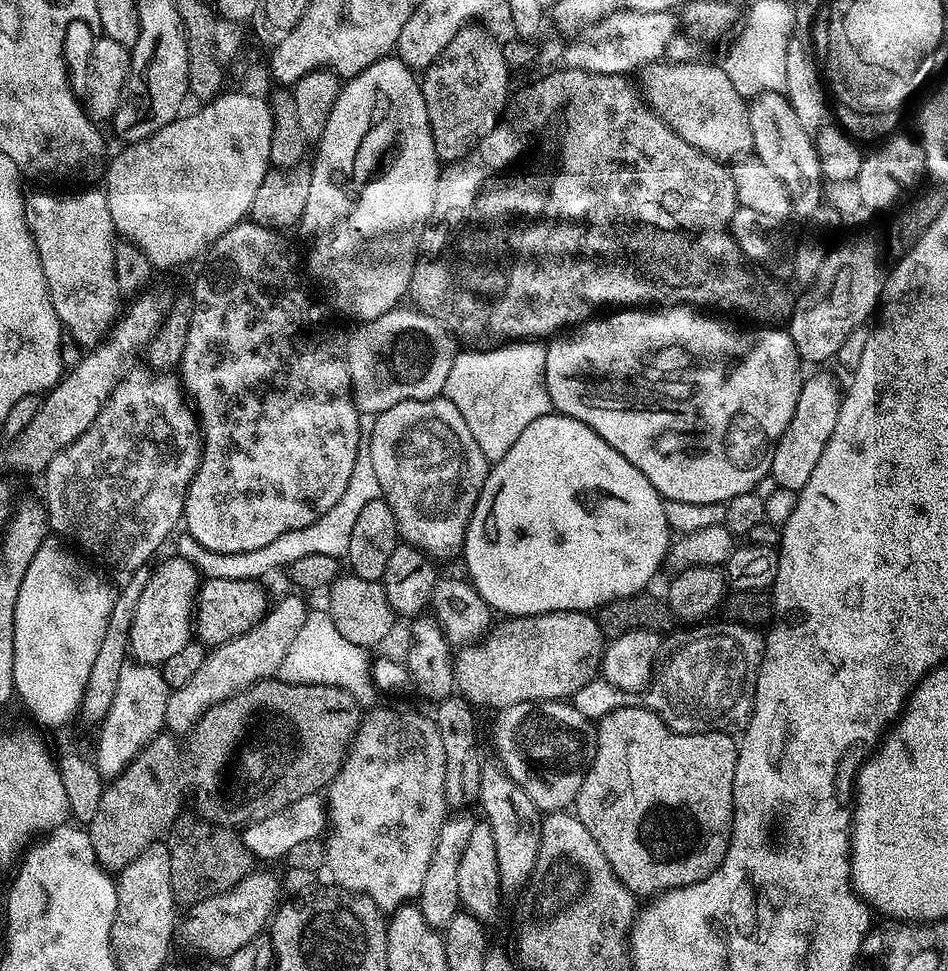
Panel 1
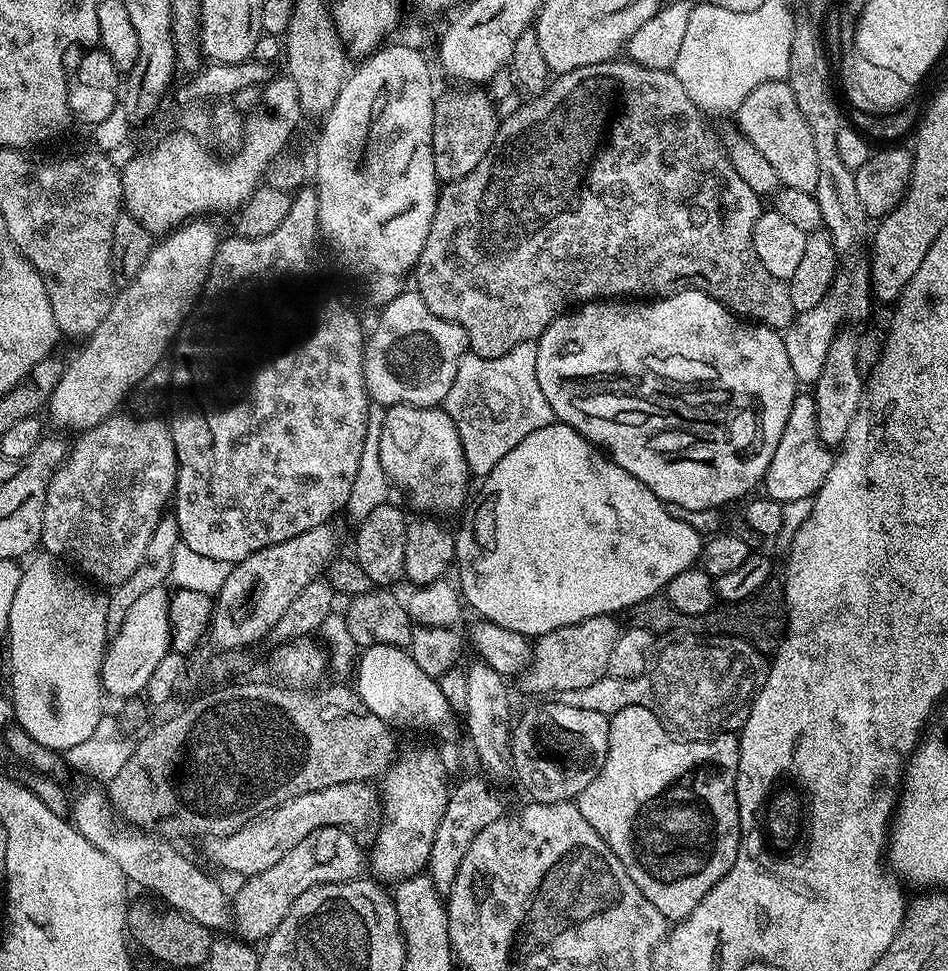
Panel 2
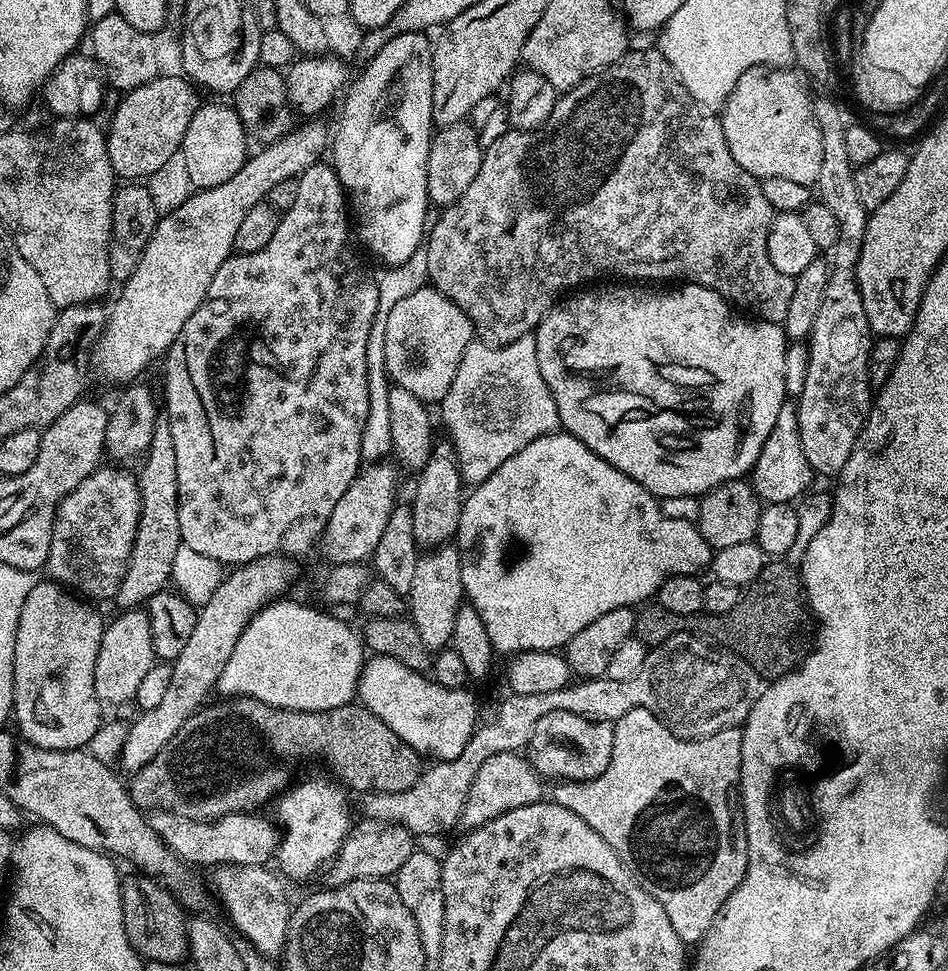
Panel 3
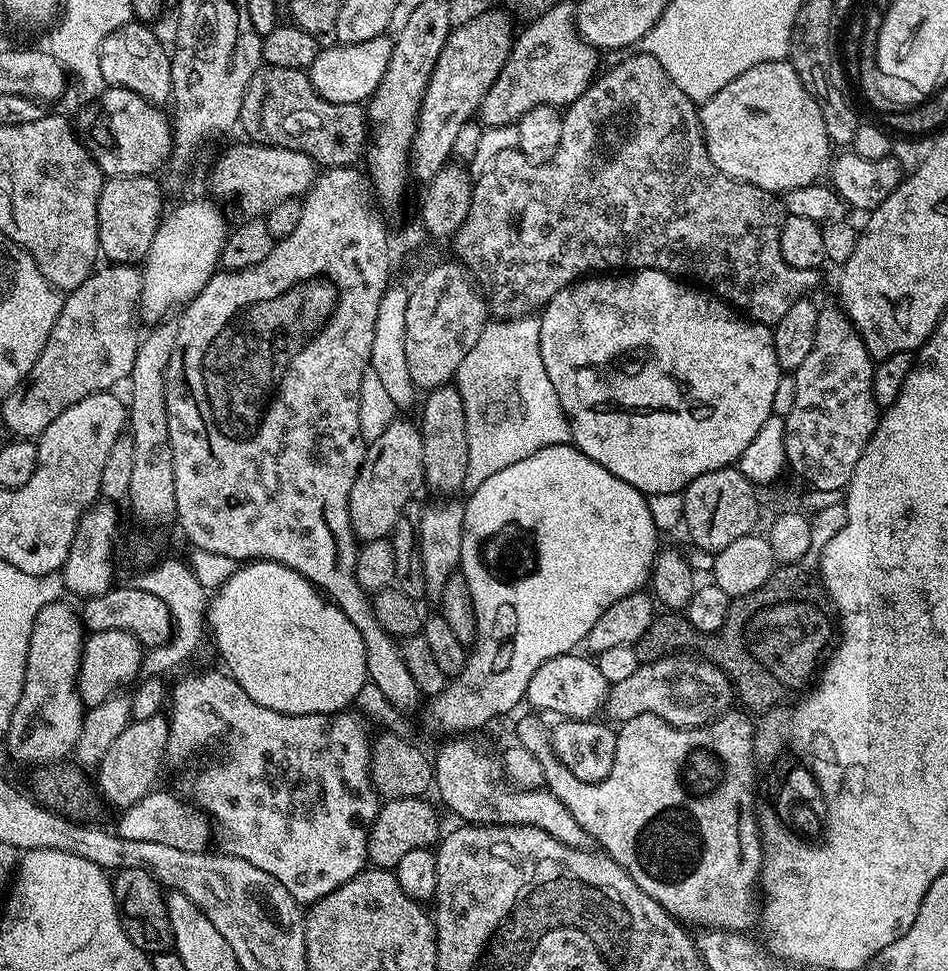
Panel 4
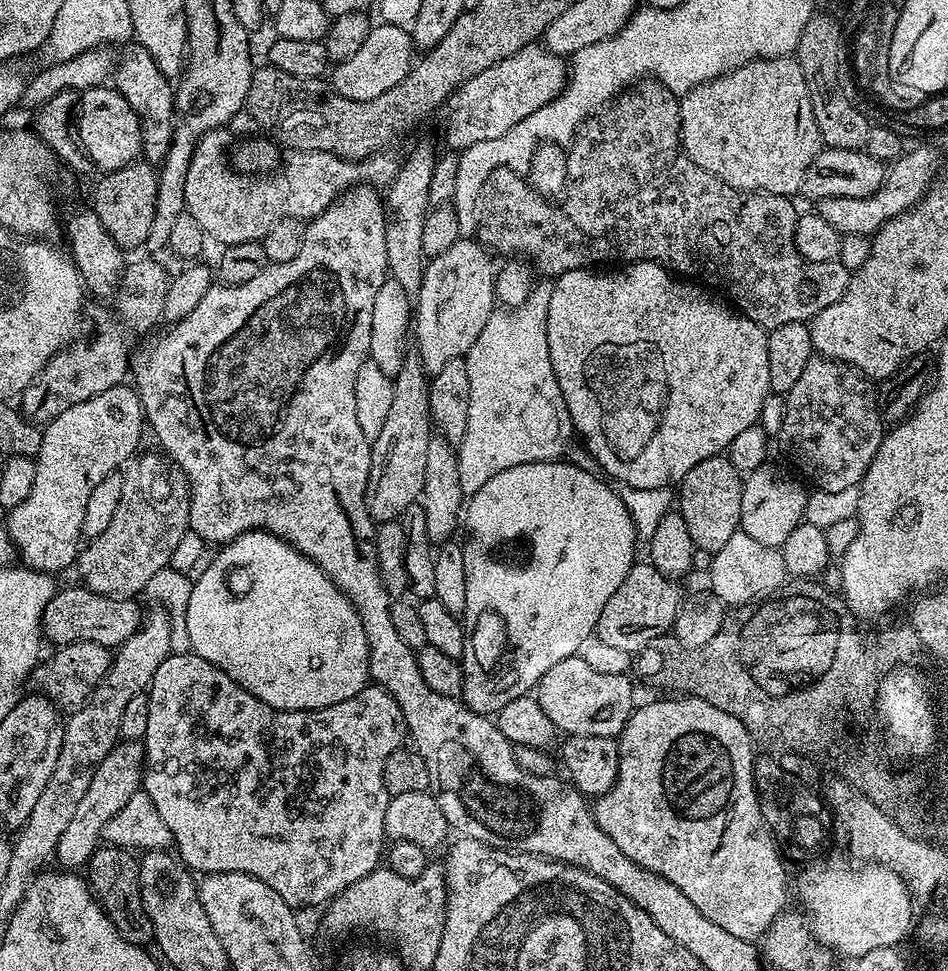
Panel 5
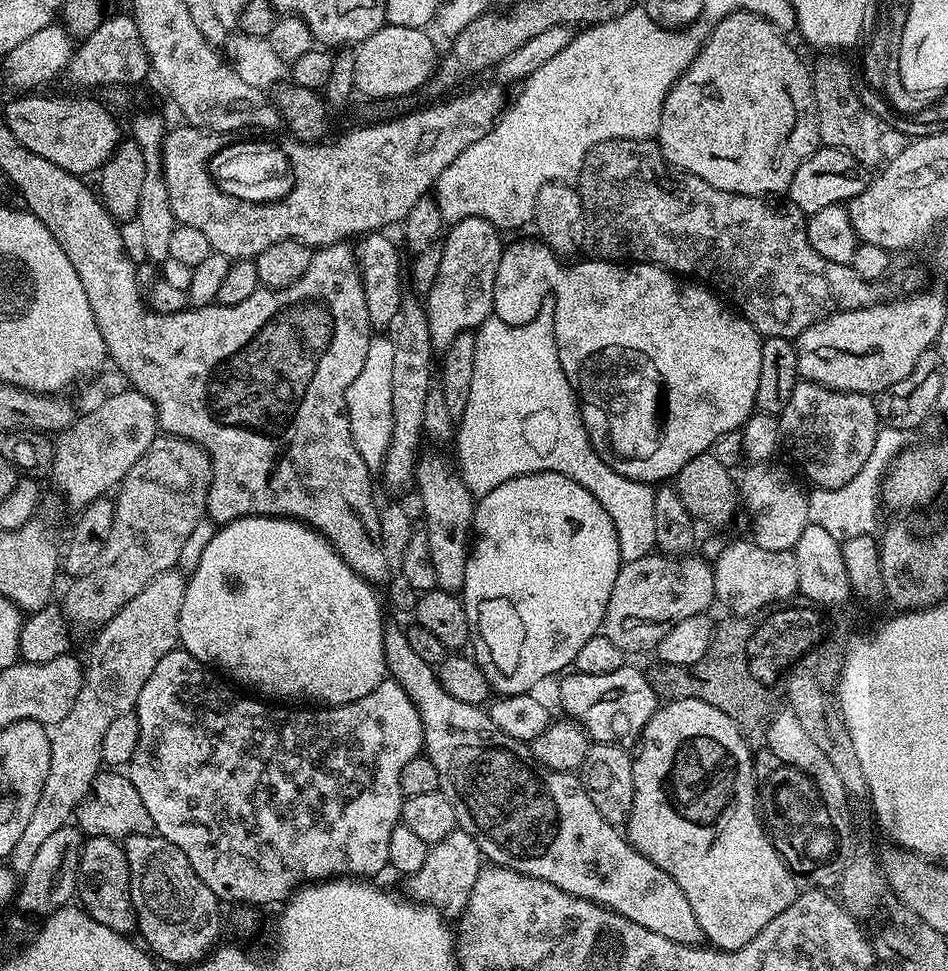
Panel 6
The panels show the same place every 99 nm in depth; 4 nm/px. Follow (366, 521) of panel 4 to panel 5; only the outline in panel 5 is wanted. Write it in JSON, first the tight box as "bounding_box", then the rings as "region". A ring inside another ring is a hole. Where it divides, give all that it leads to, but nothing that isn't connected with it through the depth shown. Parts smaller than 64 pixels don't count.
{"bounding_box":[366,354,434,522],"region":[[[408,354],[402,370],[394,378],[386,400],[384,421],[378,438],[371,441],[370,478],[366,482],[366,506],[377,522],[400,520],[408,507],[415,505],[424,491],[426,453],[434,435],[428,401],[429,373],[424,371],[419,356]]]}

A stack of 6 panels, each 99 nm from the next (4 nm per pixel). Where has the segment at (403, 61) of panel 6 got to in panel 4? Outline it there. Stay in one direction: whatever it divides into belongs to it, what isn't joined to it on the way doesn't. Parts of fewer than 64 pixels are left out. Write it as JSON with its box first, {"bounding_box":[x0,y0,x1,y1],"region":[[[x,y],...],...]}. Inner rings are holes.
{"bounding_box":[306,34,392,104],"region":[[[385,34],[369,38],[357,44],[333,43],[333,48],[321,47],[313,62],[306,69],[314,90],[330,102],[339,104],[358,104],[374,95],[382,82],[382,74],[390,66],[392,53],[391,35]]]}

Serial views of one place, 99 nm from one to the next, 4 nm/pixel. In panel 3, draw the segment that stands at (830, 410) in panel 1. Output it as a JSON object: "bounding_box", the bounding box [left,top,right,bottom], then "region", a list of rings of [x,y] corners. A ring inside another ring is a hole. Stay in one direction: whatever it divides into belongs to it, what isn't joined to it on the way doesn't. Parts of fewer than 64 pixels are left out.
{"bounding_box":[750,402,814,504],"region":[[[785,402],[782,410],[778,410],[778,422],[774,422],[774,430],[770,430],[770,438],[766,438],[766,446],[762,446],[758,462],[754,462],[750,473],[751,480],[751,491],[755,495],[757,492],[764,504],[792,504],[813,487],[814,473],[810,462],[806,462],[806,456],[802,454],[802,438],[798,434],[795,403]]]}

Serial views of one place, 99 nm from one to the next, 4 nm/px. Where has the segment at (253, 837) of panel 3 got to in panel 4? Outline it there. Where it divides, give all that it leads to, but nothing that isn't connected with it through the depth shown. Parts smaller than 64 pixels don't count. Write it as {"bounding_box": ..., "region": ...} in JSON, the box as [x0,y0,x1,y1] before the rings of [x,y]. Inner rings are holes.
{"bounding_box":[114,791,213,852],"region":[[[150,791],[134,802],[134,806],[119,813],[120,821],[114,825],[114,831],[121,838],[131,838],[137,842],[158,842],[179,850],[203,852],[209,847],[208,839],[213,839],[213,825],[203,812],[190,806],[186,808],[185,801],[181,800],[168,792]]]}

